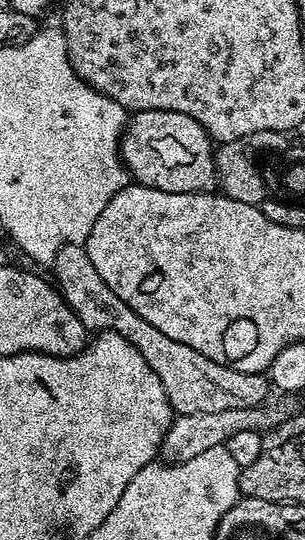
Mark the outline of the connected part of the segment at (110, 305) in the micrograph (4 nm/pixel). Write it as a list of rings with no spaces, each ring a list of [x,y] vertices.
[[[64,244],[51,261],[51,268],[56,287],[86,330],[93,334],[119,334],[127,338],[127,342],[131,342],[131,346],[135,346],[143,358],[147,358],[151,370],[159,374],[159,382],[163,382],[163,390],[176,415],[186,416],[196,412],[215,414],[219,410],[255,408],[270,399],[271,385],[262,373],[240,372],[228,368],[226,364],[211,362],[211,358],[199,354],[199,350],[191,350],[191,346],[183,346],[183,342],[167,338],[163,330],[155,330],[151,322],[139,318],[139,314],[135,314],[135,310],[131,310],[131,306],[127,306],[127,302],[123,302],[123,298],[119,298],[115,290],[107,286],[107,282],[103,282],[103,278],[99,278],[99,270],[95,270],[82,245]]]

